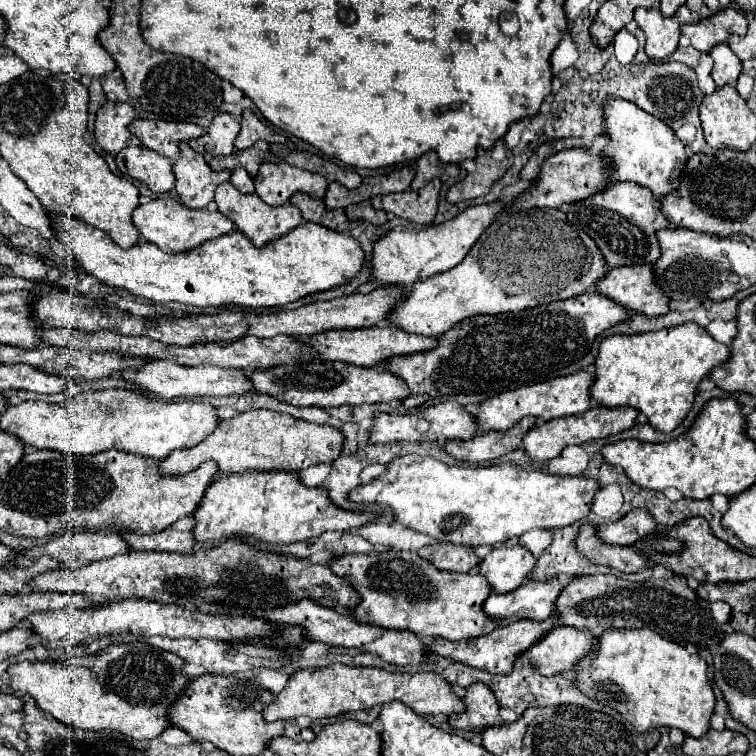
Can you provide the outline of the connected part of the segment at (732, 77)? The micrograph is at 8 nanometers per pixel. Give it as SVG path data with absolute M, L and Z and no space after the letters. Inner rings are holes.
M723 42L723 44L717 44L711 52L711 58L713 58L713 70L711 70L711 76L715 80L715 84L721 88L725 84L729 86L735 86L737 84L737 76L741 72L741 60L737 60L737 56L733 56L733 52L729 52L729 46Z

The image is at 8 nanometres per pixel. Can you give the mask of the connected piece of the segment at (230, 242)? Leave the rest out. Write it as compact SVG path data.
M49 214L51 228L55 230L55 238L63 244L63 248L79 262L79 266L97 278L103 284L125 288L127 292L135 296L143 296L153 302L181 302L181 304L193 304L193 306L243 306L243 308L269 308L269 306L283 306L293 300L299 300L307 294L331 290L335 286L341 286L349 282L363 264L363 252L359 248L359 242L351 238L349 234L329 230L315 222L303 222L291 232L283 234L281 238L267 242L265 246L253 246L241 232L225 234L217 240L209 240L201 244L199 248L187 250L187 252L175 252L167 254L161 252L155 244L135 244L129 250L119 248L109 240L109 236L83 220L75 220L63 214Z

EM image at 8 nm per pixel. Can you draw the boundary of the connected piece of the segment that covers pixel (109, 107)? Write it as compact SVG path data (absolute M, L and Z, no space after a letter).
M105 102L105 106L97 112L95 120L95 140L97 144L109 152L117 154L127 146L141 144L137 136L129 132L129 124L135 118L135 110L127 102Z

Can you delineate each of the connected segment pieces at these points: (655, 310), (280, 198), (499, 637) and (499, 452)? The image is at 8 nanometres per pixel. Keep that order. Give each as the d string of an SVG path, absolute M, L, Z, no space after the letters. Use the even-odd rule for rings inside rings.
M649 266L613 268L595 284L595 288L629 312L641 312L645 316L661 316L669 312L669 298L657 284L653 284Z
M285 162L261 164L255 180L255 192L269 206L283 206L295 192L305 192L315 200L323 200L327 180L321 174L289 166Z
M517 620L505 626L497 626L491 634L485 636L477 636L471 640L459 640L459 642L449 642L445 638L433 638L431 644L427 646L431 652L437 652L449 660L461 662L465 666L473 666L479 670L487 670L491 674L509 674L513 670L513 662L515 656L519 656L521 652L525 652L531 644L535 644L543 634L547 634L547 630L551 630L555 626L555 620L543 620L543 622L531 622L531 620Z
M525 416L515 428L503 430L503 432L481 432L469 440L453 440L447 442L443 448L449 456L461 462L469 464L483 464L489 460L495 460L515 448L519 448L523 442L523 434L535 424L533 416Z

